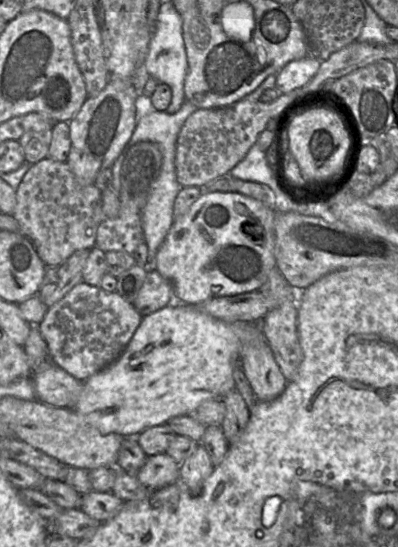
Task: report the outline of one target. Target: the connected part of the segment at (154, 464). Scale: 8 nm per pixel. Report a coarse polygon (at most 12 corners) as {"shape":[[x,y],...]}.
{"shape":[[167,454],[148,456],[135,475],[150,490],[179,481]]}

